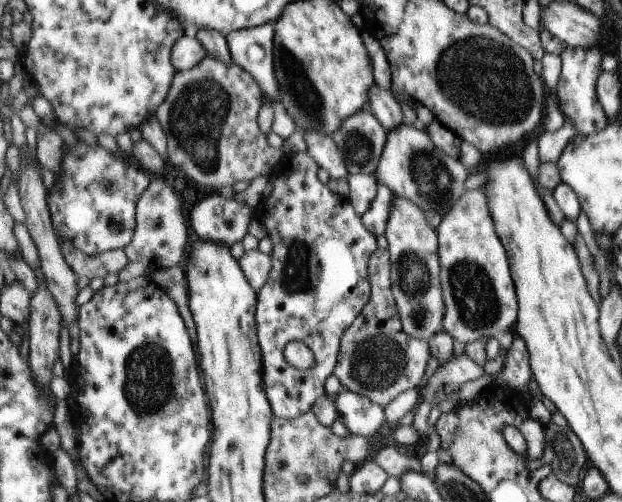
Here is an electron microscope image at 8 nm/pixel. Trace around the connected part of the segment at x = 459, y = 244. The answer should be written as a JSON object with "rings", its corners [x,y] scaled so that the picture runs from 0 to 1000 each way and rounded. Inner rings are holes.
{"rings":[[[777,375],[751,378],[723,424],[712,430],[709,446],[701,454],[706,488],[709,490],[709,562],[717,602],[715,655],[736,681],[748,687],[765,679],[780,681],[785,673],[797,677],[817,655],[826,653],[833,639],[834,616],[831,572],[826,572],[818,504],[812,486],[801,472],[793,418],[788,416],[788,398]]]}

